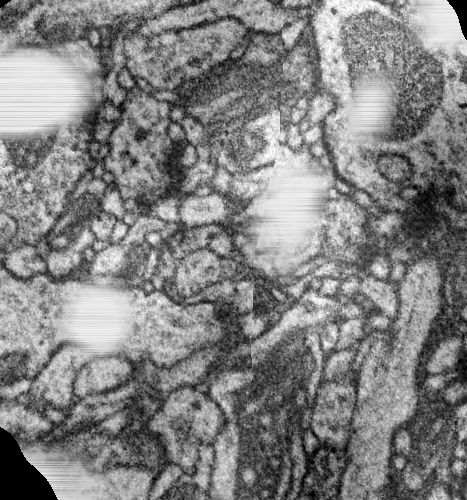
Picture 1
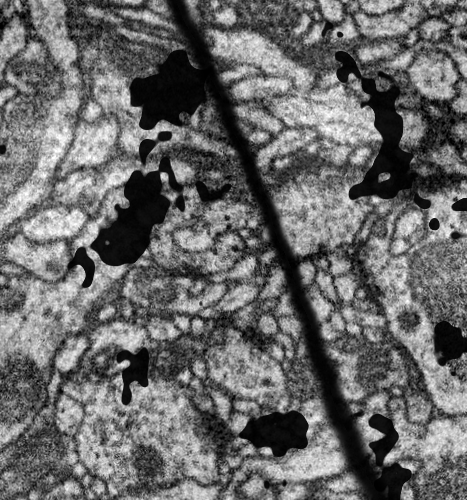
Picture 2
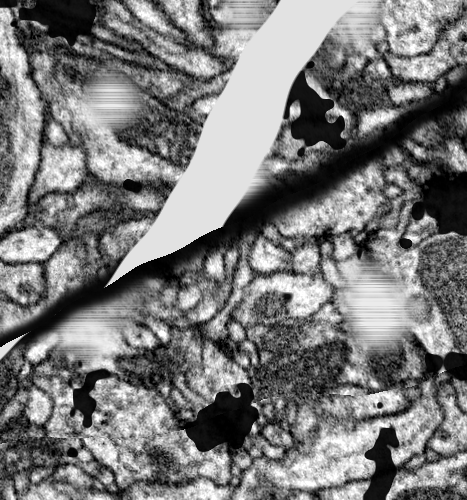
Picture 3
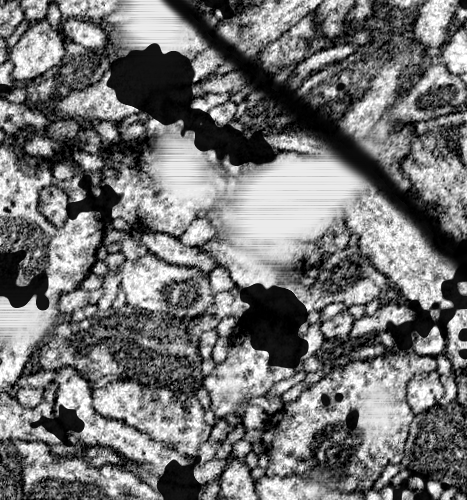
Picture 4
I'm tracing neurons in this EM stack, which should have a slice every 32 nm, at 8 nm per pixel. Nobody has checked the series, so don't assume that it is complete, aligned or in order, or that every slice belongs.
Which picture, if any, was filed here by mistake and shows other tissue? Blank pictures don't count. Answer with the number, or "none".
none

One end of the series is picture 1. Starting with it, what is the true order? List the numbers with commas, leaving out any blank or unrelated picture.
1, 4, 2, 3

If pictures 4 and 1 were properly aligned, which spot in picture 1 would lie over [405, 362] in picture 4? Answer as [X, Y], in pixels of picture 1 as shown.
[28, 235]

